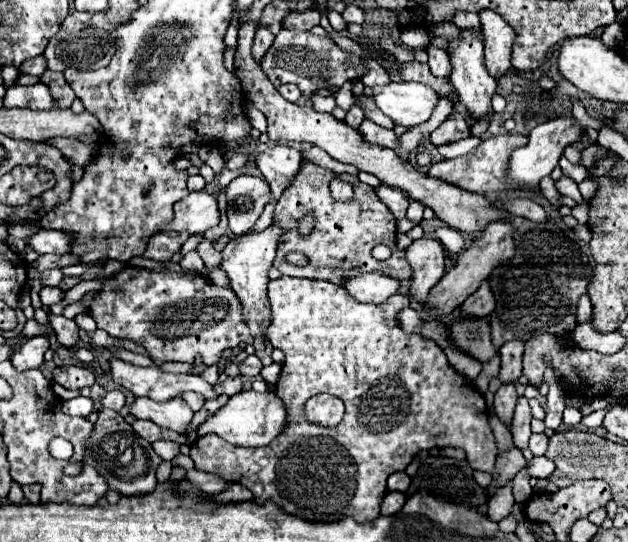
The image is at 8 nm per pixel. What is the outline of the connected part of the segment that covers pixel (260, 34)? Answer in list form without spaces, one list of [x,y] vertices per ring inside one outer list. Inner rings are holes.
[[[258,28],[254,36],[254,46],[252,46],[252,56],[256,62],[260,62],[262,56],[268,52],[270,42],[274,42],[274,34],[270,34],[268,28]]]

